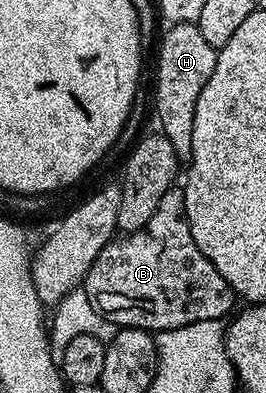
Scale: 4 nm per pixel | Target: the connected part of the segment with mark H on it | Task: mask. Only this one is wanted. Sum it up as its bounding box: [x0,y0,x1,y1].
[157,23,218,161]

